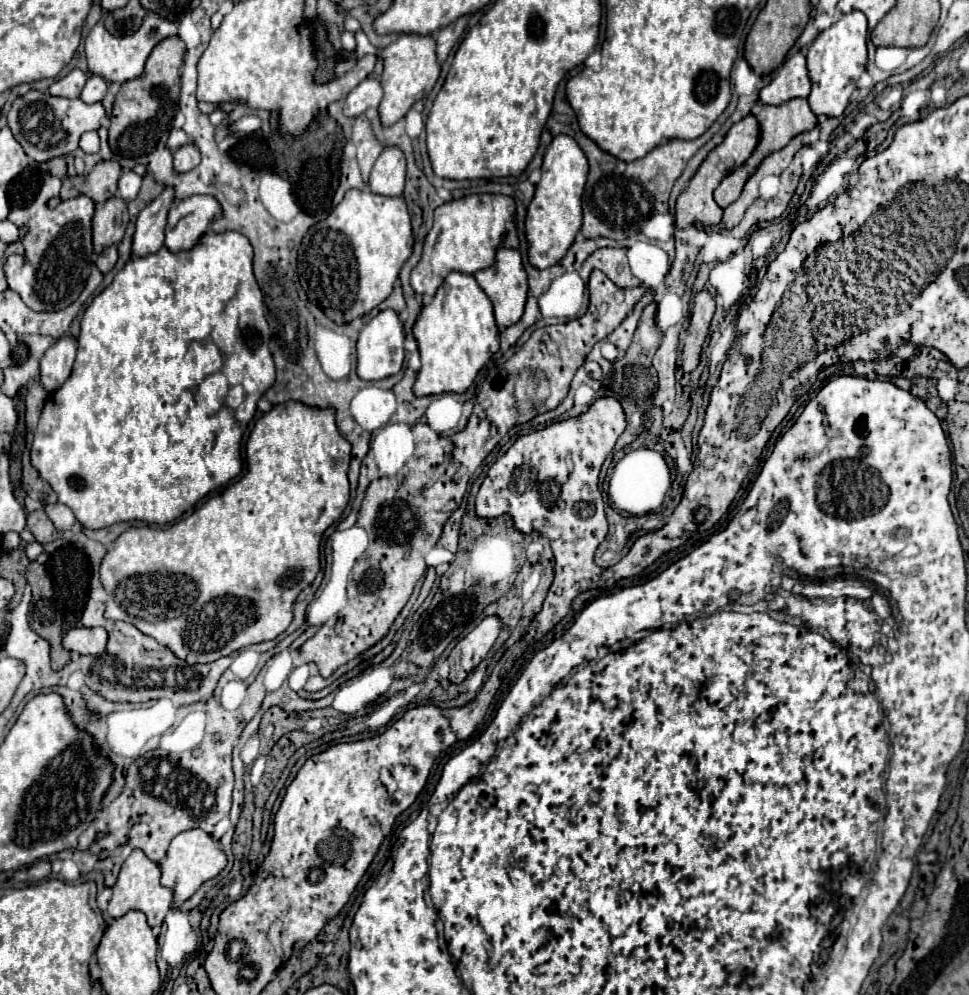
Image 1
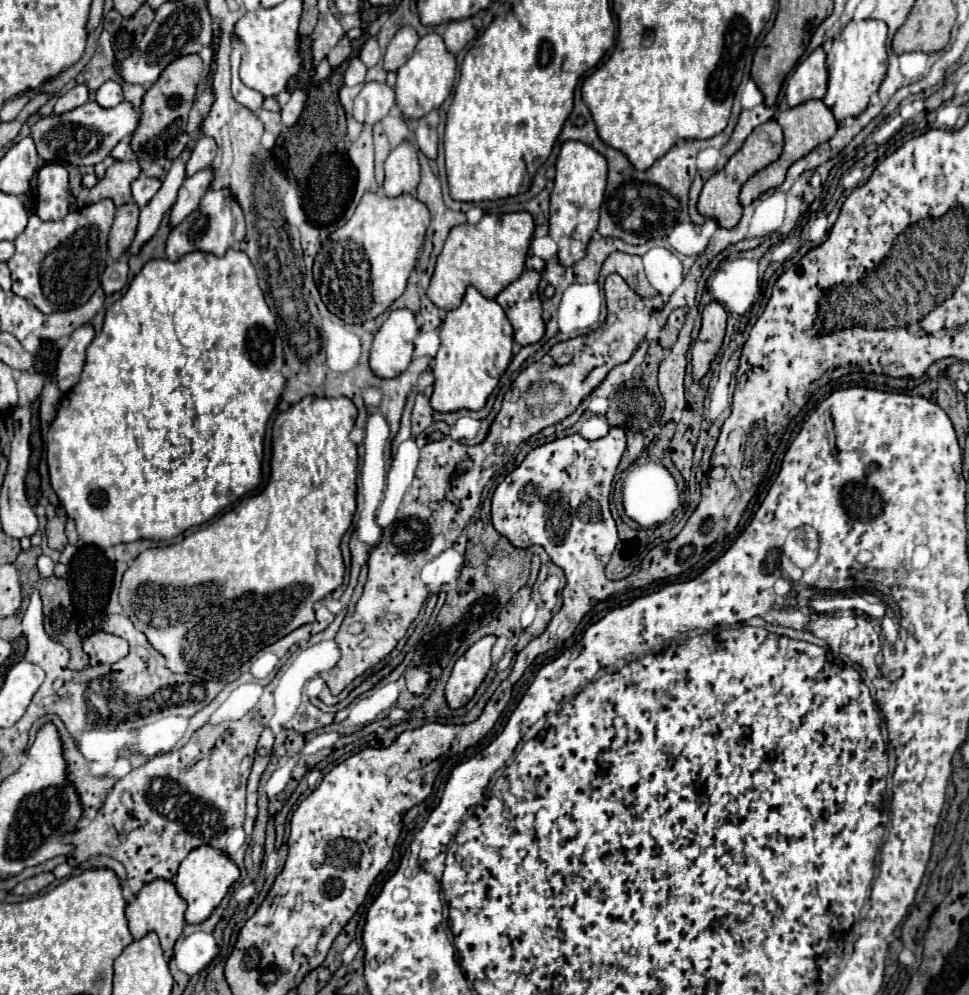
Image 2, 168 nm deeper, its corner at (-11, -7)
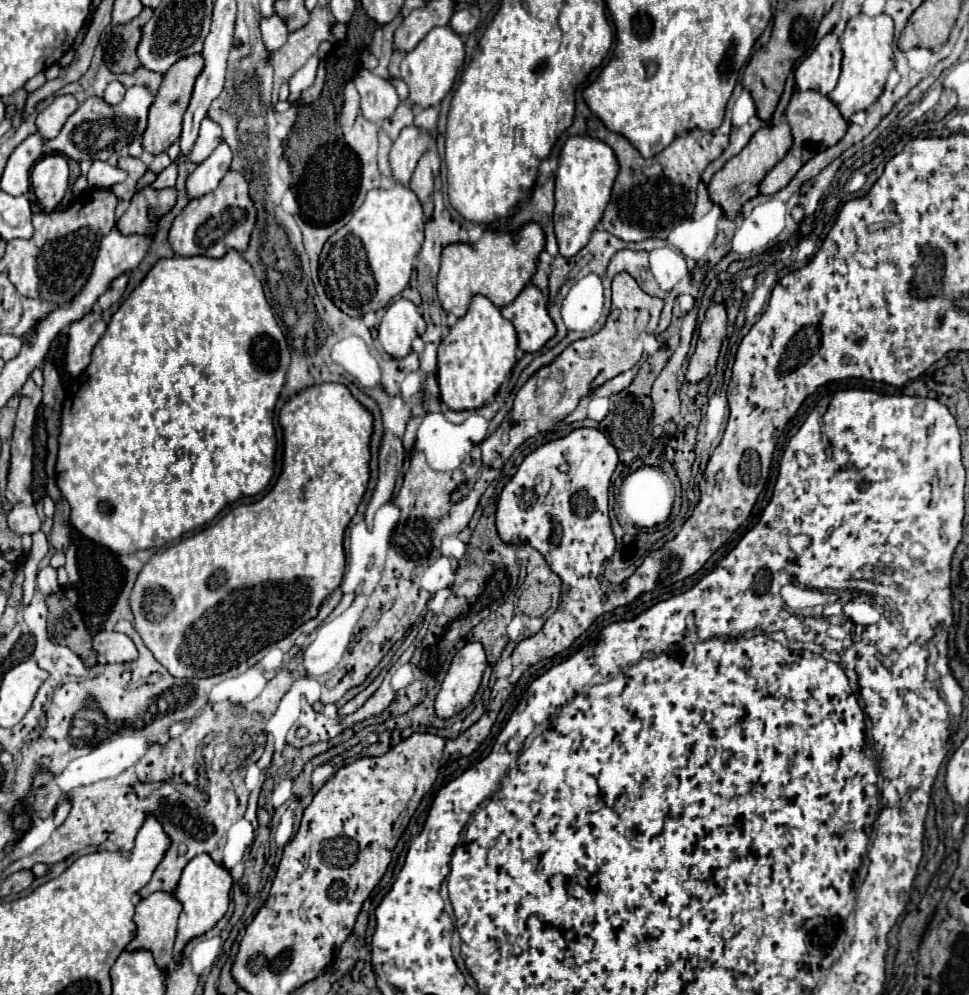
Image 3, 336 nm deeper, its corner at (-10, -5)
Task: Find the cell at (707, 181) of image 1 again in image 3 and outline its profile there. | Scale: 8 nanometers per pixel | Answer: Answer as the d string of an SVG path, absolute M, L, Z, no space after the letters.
M782 121L780 125L772 125L772 127L762 127L756 131L756 135L752 137L752 141L736 155L732 157L718 173L714 173L710 185L708 185L708 193L710 199L714 203L718 203L724 211L724 215L728 219L736 219L736 215L740 213L742 205L756 197L760 191L760 181L766 177L766 173L784 159L784 155L788 153L788 149L792 147L792 131L790 125L786 121Z

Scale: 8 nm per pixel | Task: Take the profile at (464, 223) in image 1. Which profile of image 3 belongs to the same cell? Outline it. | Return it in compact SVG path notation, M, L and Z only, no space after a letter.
M528 223L516 235L486 229L480 243L474 247L464 243L448 245L442 251L442 265L438 273L438 299L442 309L456 317L464 317L474 295L488 297L500 309L510 305L536 273L536 261L544 245L546 237L538 223Z

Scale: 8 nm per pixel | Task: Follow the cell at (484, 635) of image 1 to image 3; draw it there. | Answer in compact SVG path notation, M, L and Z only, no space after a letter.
M466 643L452 659L452 665L436 695L436 715L450 719L472 703L486 667L486 653L480 643Z

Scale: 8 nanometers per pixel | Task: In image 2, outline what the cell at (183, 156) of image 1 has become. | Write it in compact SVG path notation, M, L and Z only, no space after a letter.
M201 137L201 139L197 141L191 157L189 157L189 163L187 163L185 173L191 177L191 175L195 175L197 171L203 171L203 169L211 167L211 163L213 163L213 159L215 159L215 151L217 151L215 141L209 139L209 137Z

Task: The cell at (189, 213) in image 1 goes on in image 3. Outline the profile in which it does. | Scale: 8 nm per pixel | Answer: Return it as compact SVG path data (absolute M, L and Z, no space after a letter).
M228 171L220 181L218 189L192 199L174 219L170 229L170 247L174 249L176 255L182 257L204 255L220 259L230 249L244 253L244 249L248 249L254 225L256 225L256 207L248 195L248 181L244 179L242 173Z

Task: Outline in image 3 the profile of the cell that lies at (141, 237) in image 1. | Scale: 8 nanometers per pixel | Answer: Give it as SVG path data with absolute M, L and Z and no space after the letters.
M222 141L212 155L202 161L198 165L198 169L188 177L186 181L186 189L188 189L188 197L196 199L200 195L206 195L210 191L214 191L220 183L220 179L224 177L224 173L230 169L232 163L232 149Z

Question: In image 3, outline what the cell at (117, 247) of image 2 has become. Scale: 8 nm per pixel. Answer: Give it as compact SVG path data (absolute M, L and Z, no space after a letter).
M150 185L142 187L130 201L126 213L118 219L118 231L122 235L144 235L154 237L158 221L176 205L176 187L152 189Z

